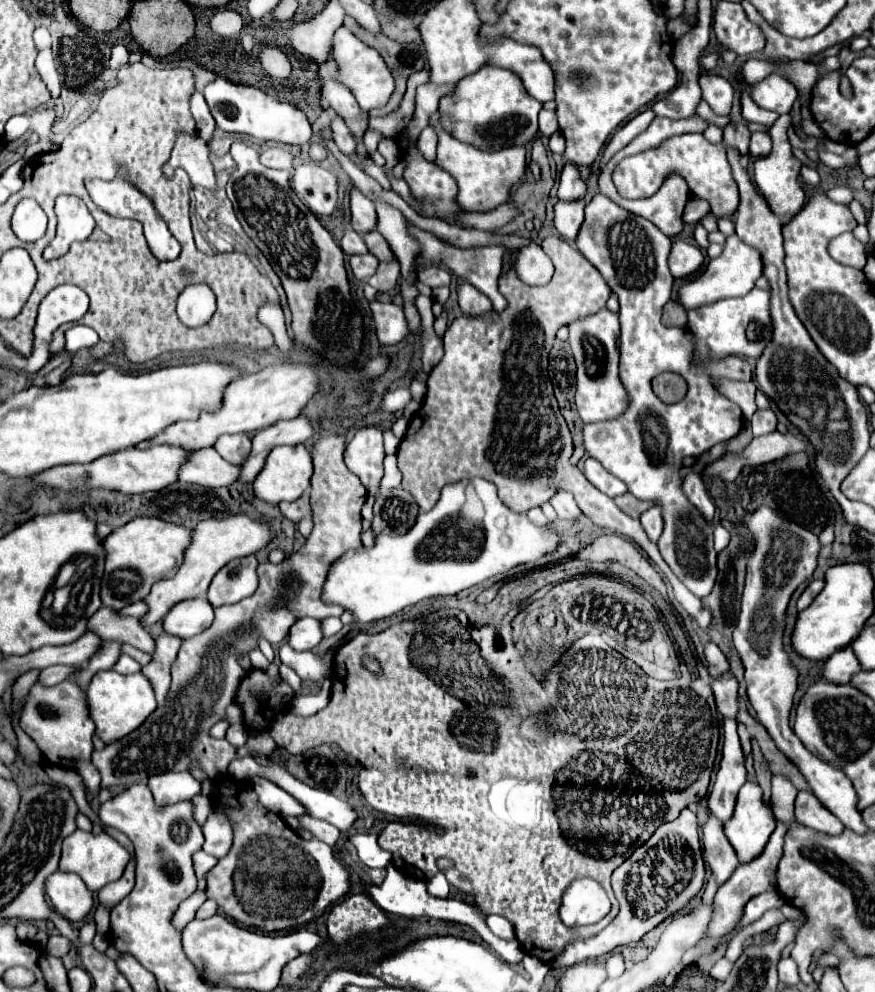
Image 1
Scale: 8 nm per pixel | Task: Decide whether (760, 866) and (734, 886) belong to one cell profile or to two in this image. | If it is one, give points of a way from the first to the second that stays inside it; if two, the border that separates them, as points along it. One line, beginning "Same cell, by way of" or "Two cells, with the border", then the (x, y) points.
Same cell, by way of (737, 880)

